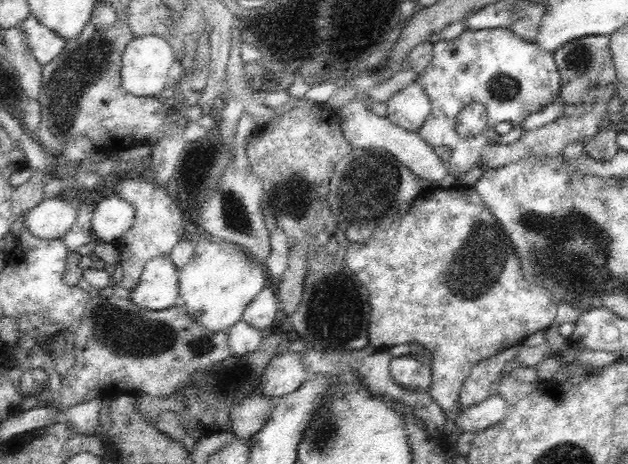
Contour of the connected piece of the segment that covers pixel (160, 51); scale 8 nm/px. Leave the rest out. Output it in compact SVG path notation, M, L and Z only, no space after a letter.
M155 35L135 37L122 54L122 87L135 96L157 96L168 86L168 73L174 61L172 47L165 38Z

